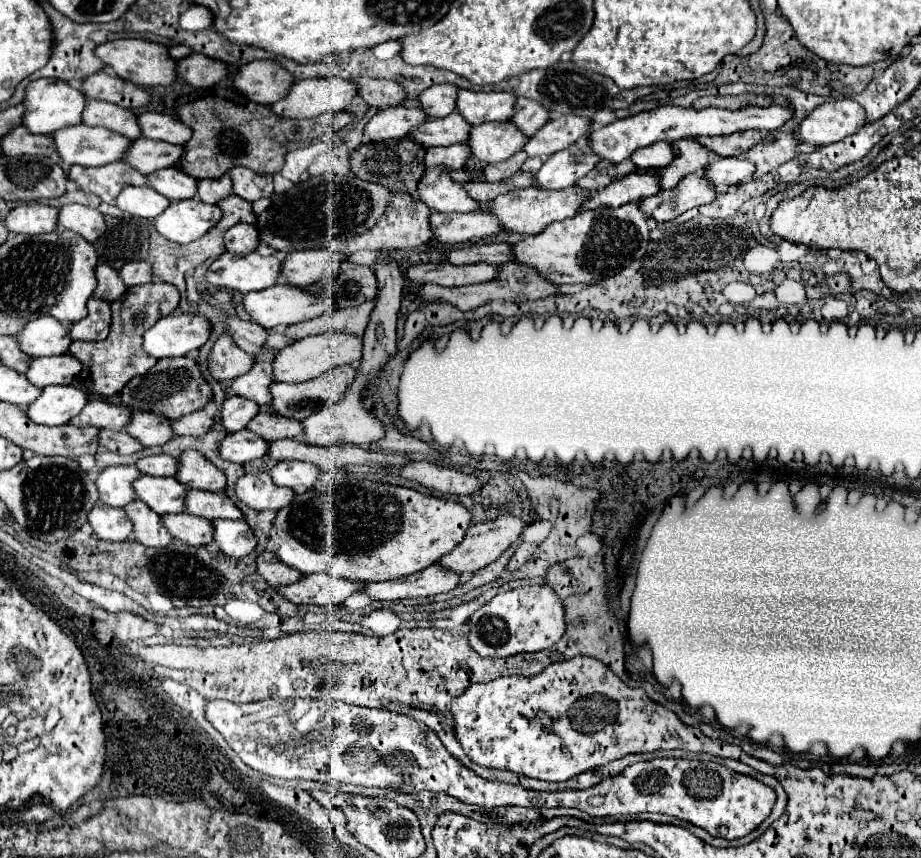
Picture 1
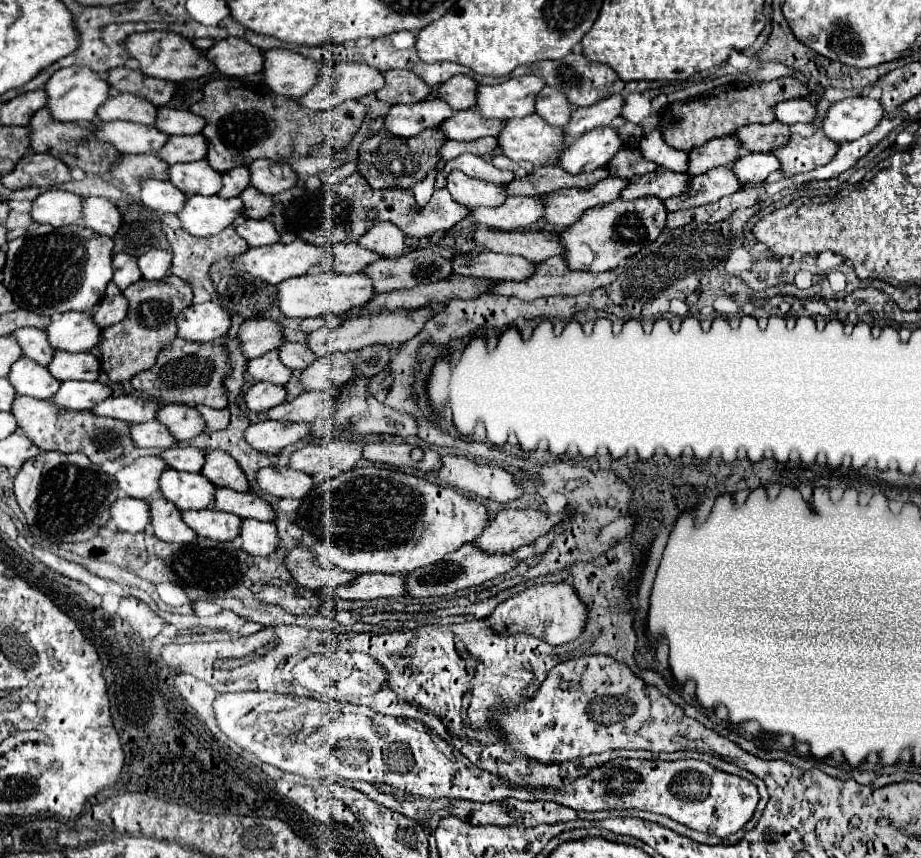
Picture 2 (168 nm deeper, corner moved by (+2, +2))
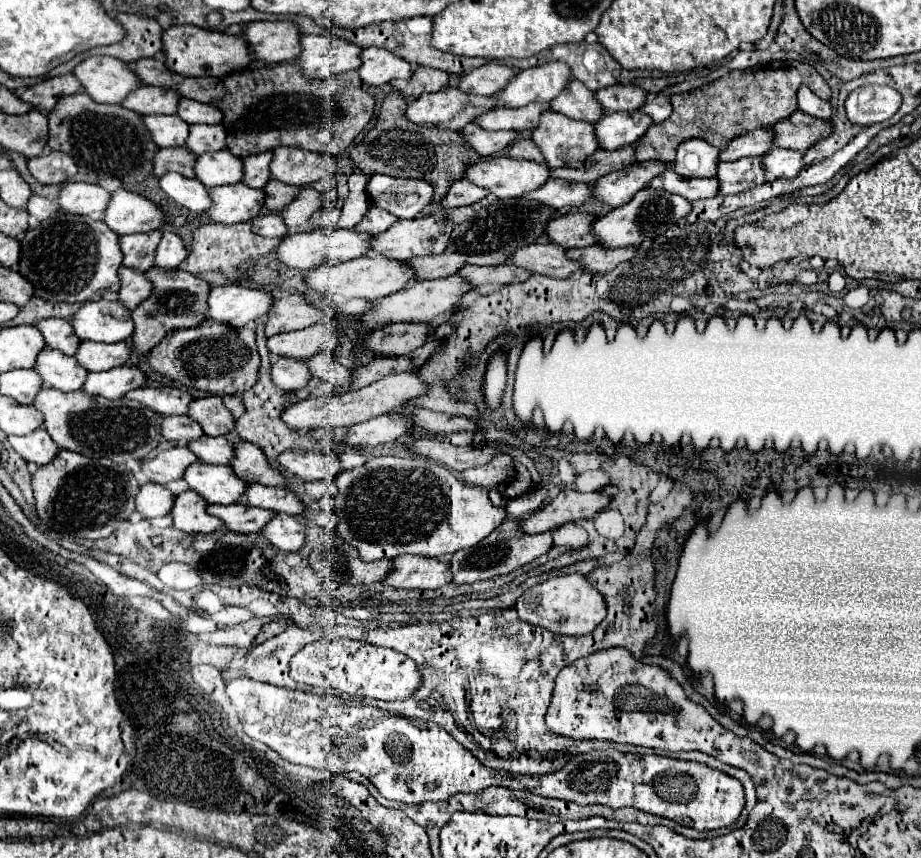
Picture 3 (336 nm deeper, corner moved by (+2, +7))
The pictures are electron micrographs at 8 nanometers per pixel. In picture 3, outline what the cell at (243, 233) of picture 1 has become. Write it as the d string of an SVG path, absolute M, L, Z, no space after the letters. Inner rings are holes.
M266 214L252 220L252 230L258 236L270 236L270 238L284 238L286 226L280 218L280 214Z

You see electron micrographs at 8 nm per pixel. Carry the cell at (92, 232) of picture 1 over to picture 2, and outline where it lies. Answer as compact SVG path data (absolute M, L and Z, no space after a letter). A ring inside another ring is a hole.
M88 197L84 201L84 221L86 227L98 231L100 235L114 237L122 227L122 213L110 199Z

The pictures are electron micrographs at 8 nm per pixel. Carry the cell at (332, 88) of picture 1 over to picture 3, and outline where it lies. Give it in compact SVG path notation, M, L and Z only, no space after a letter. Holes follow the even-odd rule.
M366 48L360 54L362 66L356 70L362 84L366 86L382 86L394 78L410 78L412 66L394 56L384 48Z

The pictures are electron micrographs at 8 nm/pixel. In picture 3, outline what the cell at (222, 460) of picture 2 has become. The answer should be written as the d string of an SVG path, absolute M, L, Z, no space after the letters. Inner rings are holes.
M248 442L234 444L234 458L230 460L230 468L244 482L256 482L262 486L284 486L284 478L266 464L262 450Z

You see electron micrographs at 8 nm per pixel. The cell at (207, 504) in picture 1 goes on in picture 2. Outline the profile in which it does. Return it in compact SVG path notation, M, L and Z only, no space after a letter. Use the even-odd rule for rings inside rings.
M226 487L216 491L212 507L218 511L234 513L242 519L260 519L260 521L276 519L276 511L272 509L272 505L266 499L262 499L254 493L238 493L238 491L226 489Z

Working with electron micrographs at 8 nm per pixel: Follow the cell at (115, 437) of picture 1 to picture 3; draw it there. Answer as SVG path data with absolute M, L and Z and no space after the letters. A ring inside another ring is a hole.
M166 416L160 422L160 430L164 440L186 444L190 440L198 440L202 436L200 426L188 416Z

